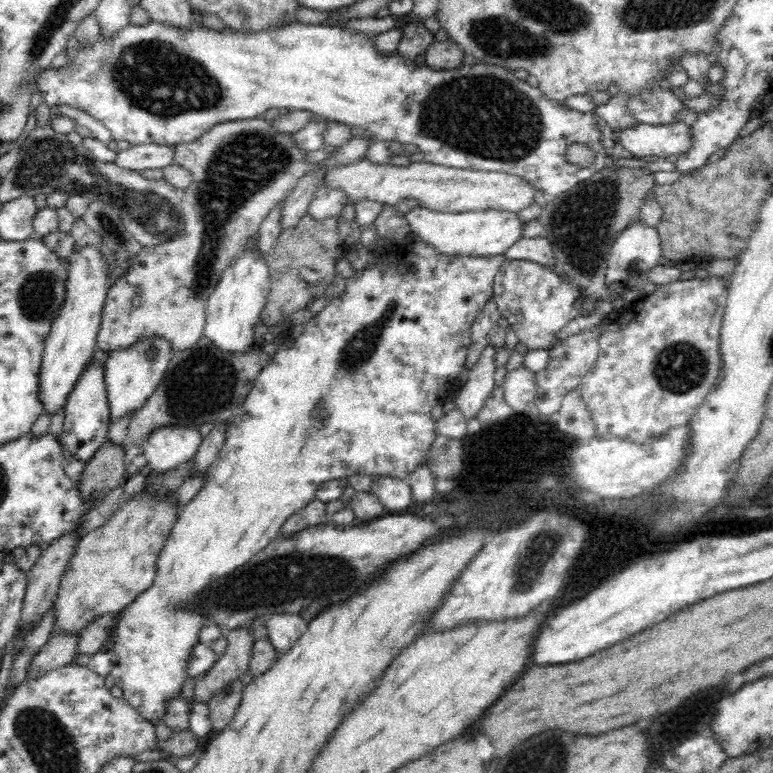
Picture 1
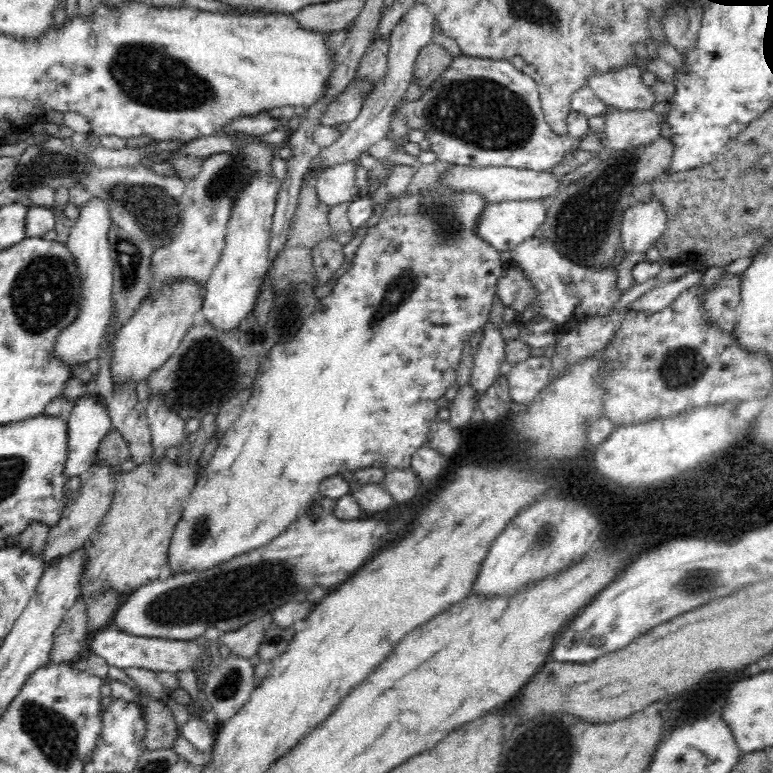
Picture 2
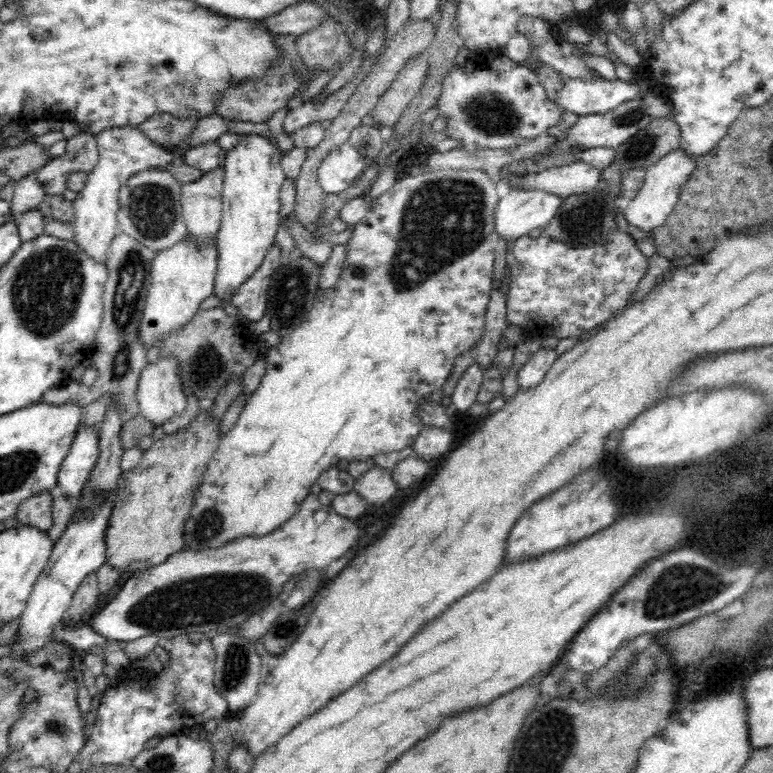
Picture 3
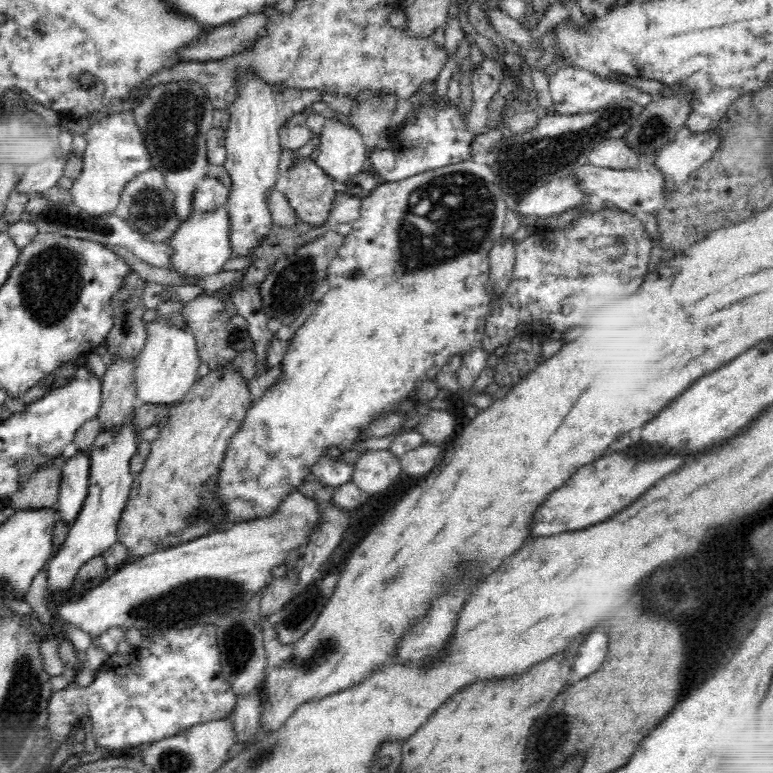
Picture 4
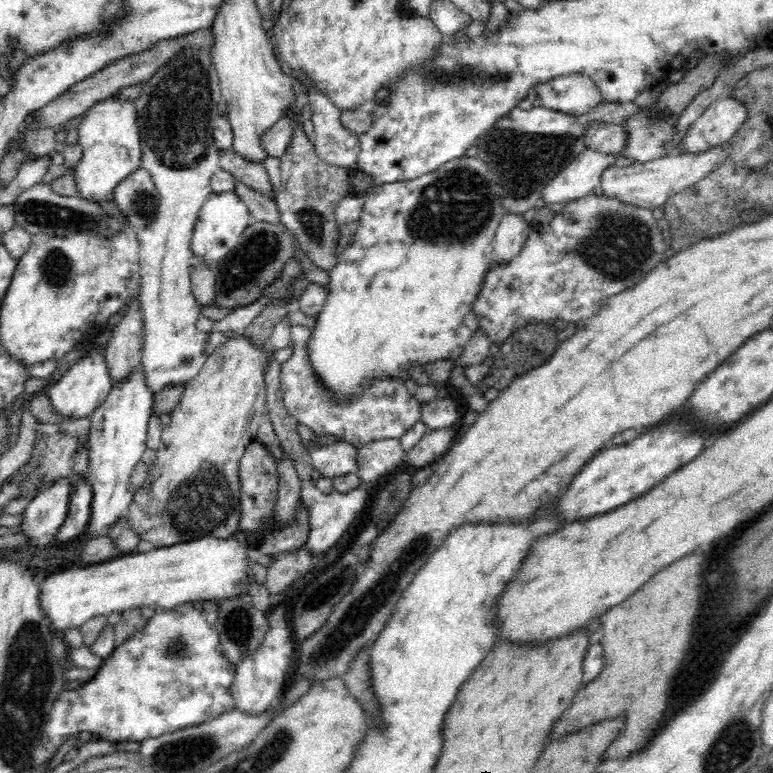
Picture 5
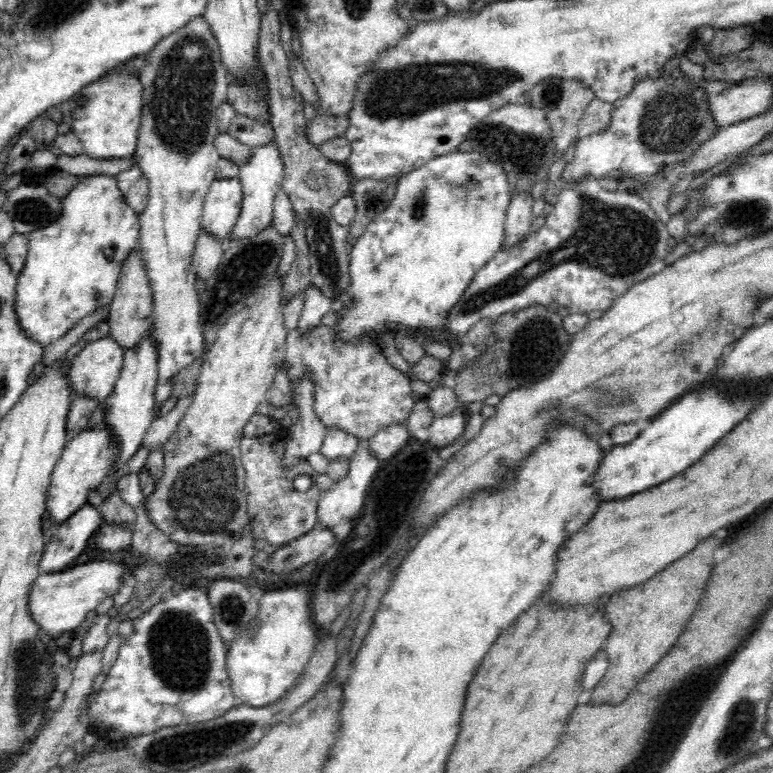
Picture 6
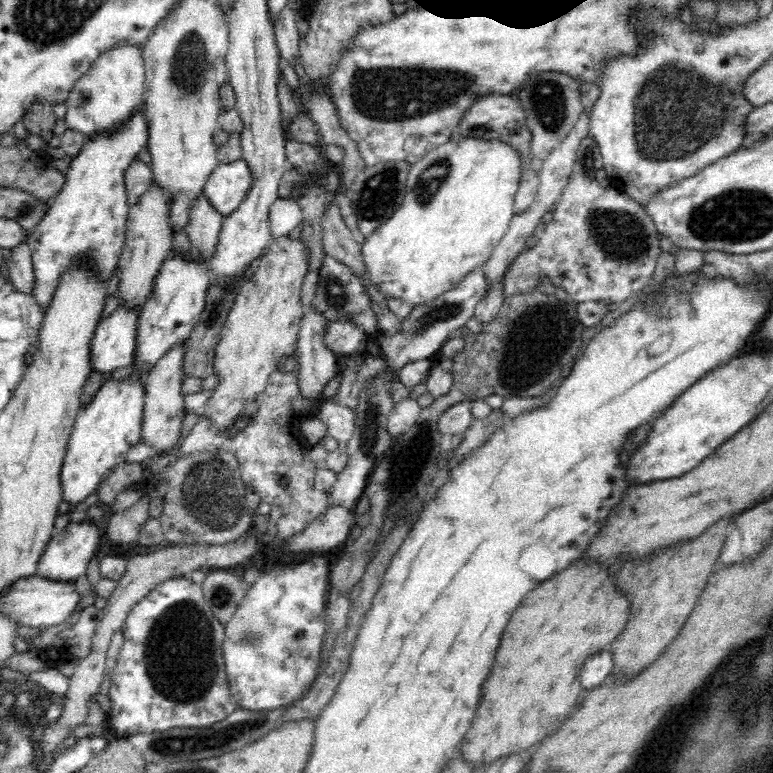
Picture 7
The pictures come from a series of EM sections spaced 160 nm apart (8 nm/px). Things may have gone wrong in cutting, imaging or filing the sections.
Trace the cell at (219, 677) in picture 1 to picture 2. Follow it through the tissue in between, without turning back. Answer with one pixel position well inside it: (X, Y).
(245, 642)

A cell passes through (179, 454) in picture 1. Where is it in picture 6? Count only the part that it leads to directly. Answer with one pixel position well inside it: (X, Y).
(184, 83)

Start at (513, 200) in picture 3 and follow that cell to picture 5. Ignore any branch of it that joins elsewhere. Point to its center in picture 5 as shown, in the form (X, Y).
(584, 174)

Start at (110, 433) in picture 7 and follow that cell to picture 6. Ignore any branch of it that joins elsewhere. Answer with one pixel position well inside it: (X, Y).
(87, 460)

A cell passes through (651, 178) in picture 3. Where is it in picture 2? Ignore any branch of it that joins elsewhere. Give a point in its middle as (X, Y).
(642, 225)

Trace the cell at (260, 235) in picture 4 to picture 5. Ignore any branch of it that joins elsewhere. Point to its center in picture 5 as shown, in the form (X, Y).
(258, 94)

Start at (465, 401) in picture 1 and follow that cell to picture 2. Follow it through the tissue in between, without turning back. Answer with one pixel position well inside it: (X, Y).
(486, 363)

